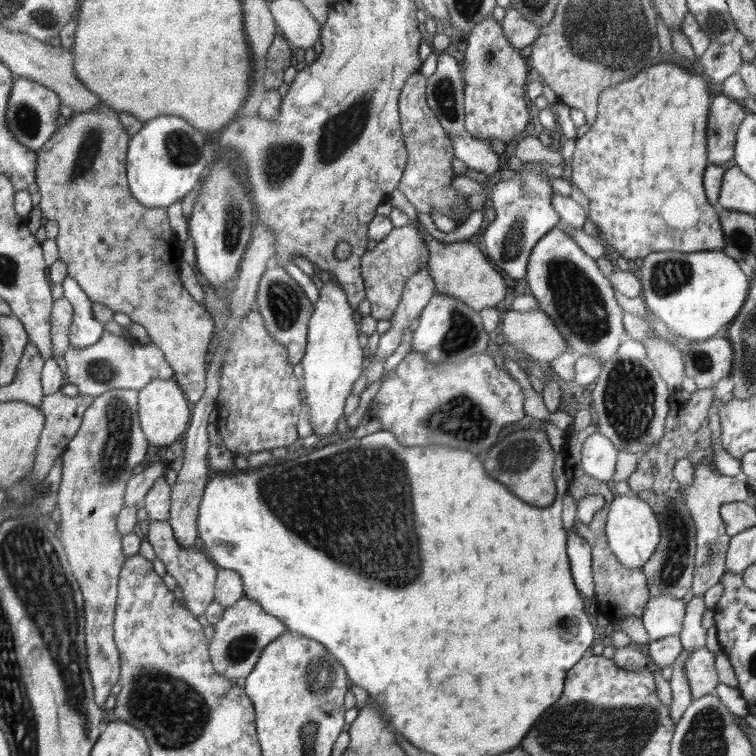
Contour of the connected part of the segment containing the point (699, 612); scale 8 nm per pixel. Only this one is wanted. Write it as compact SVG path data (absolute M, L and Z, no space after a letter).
M694 596L684 608L684 623L679 638L683 650L696 651L705 648L707 629L702 626L702 616L706 612L703 596Z

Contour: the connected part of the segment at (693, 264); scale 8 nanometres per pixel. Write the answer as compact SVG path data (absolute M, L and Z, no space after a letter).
M724 251L651 252L643 259L642 268L635 272L649 312L685 343L705 341L722 334L744 306L750 288L744 271Z

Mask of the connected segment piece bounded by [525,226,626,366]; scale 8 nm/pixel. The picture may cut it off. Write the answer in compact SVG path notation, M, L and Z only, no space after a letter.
M554 227L536 242L529 256L525 279L530 286L532 296L539 300L540 310L554 321L560 334L567 340L570 352L574 352L578 357L592 355L601 362L601 366L616 354L618 347L622 344L620 338L622 334L626 334L623 325L625 310L622 310L616 300L617 294L611 280L604 276L596 265L596 261L586 255L562 227Z

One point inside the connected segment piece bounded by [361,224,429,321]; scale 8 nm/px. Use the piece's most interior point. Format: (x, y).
(385, 269)

